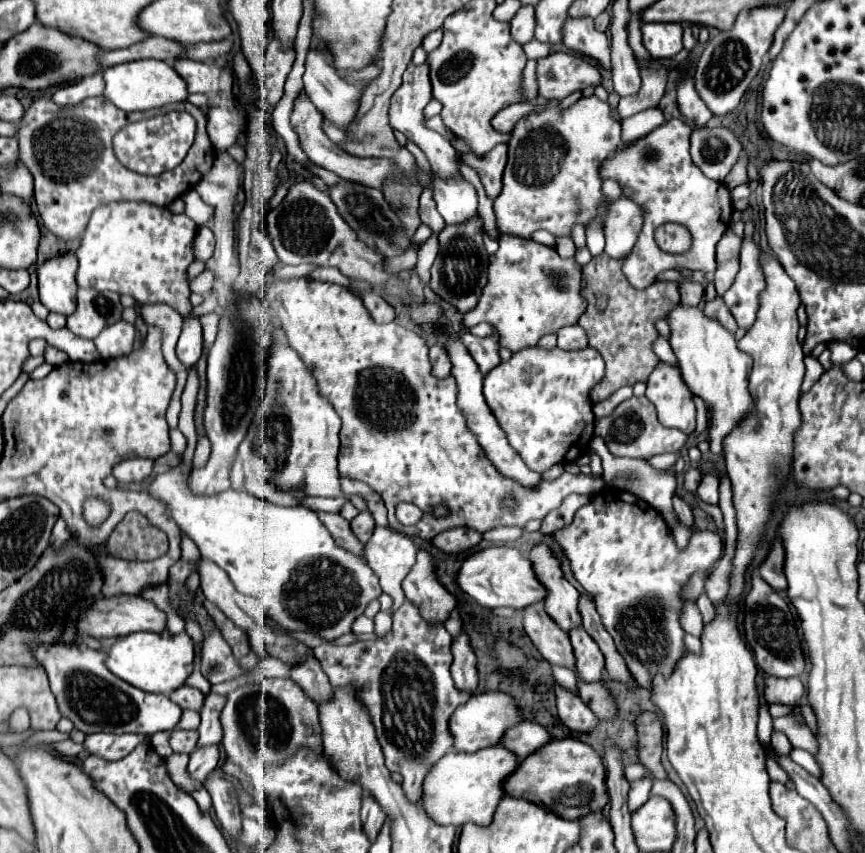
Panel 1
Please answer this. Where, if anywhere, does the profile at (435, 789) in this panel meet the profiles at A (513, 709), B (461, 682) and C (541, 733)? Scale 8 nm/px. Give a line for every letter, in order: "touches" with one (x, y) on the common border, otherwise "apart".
A: touches (475, 750)
B: apart
C: touches (511, 750)

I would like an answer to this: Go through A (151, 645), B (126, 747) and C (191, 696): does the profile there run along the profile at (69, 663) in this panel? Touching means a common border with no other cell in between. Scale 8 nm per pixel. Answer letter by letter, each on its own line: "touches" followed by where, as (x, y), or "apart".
A: touches (129, 682)
B: touches (119, 733)
C: touches (175, 702)

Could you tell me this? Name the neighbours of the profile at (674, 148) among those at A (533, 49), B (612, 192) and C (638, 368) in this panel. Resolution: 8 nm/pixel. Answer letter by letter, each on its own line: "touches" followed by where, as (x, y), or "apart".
A: apart
B: touches (617, 181)
C: touches (630, 282)

